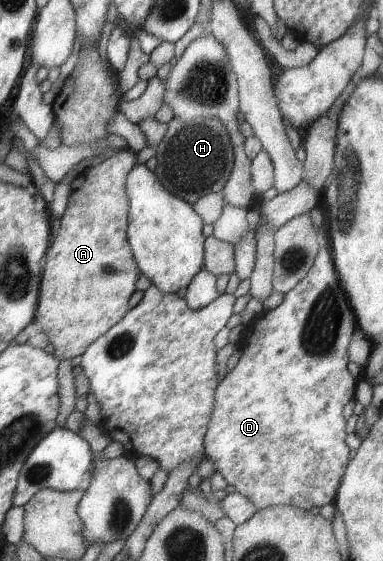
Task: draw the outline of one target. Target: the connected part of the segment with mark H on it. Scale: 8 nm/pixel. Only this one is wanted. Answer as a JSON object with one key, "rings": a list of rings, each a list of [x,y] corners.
{"rings":[[[173,116],[154,157],[157,159],[154,171],[166,189],[192,205],[203,195],[221,191],[234,168],[234,147],[228,129],[212,117],[188,120]]]}

